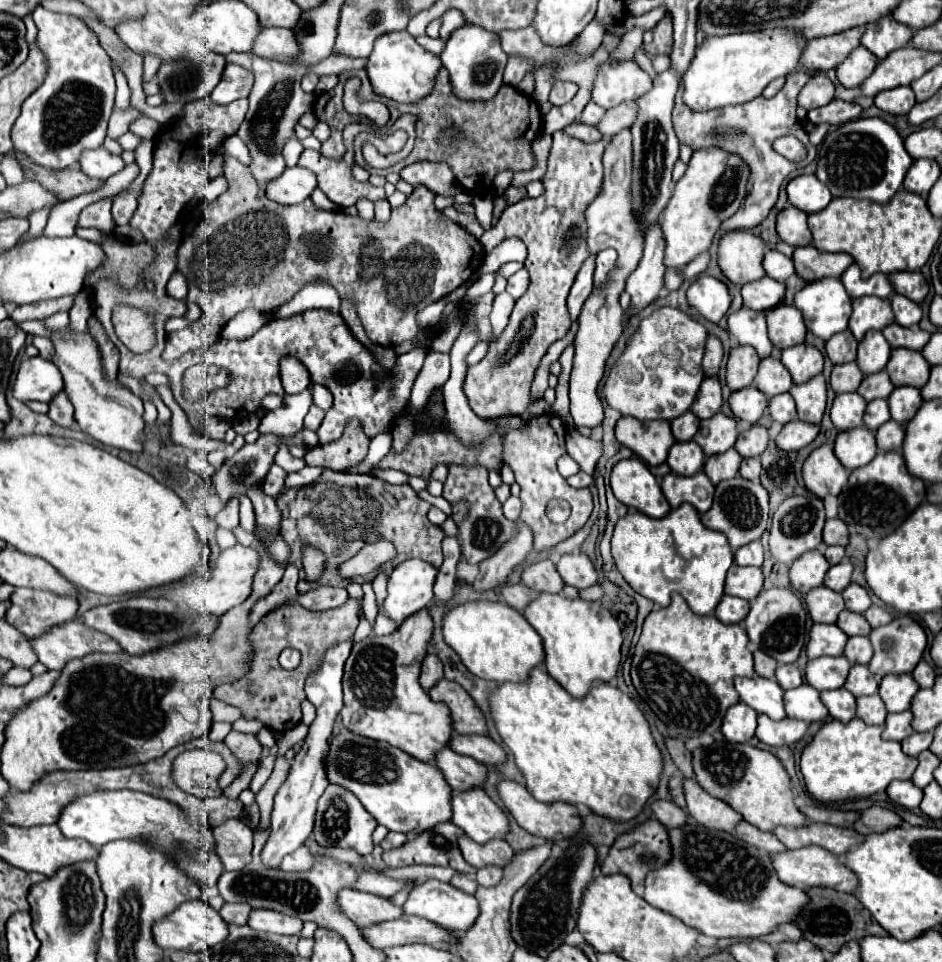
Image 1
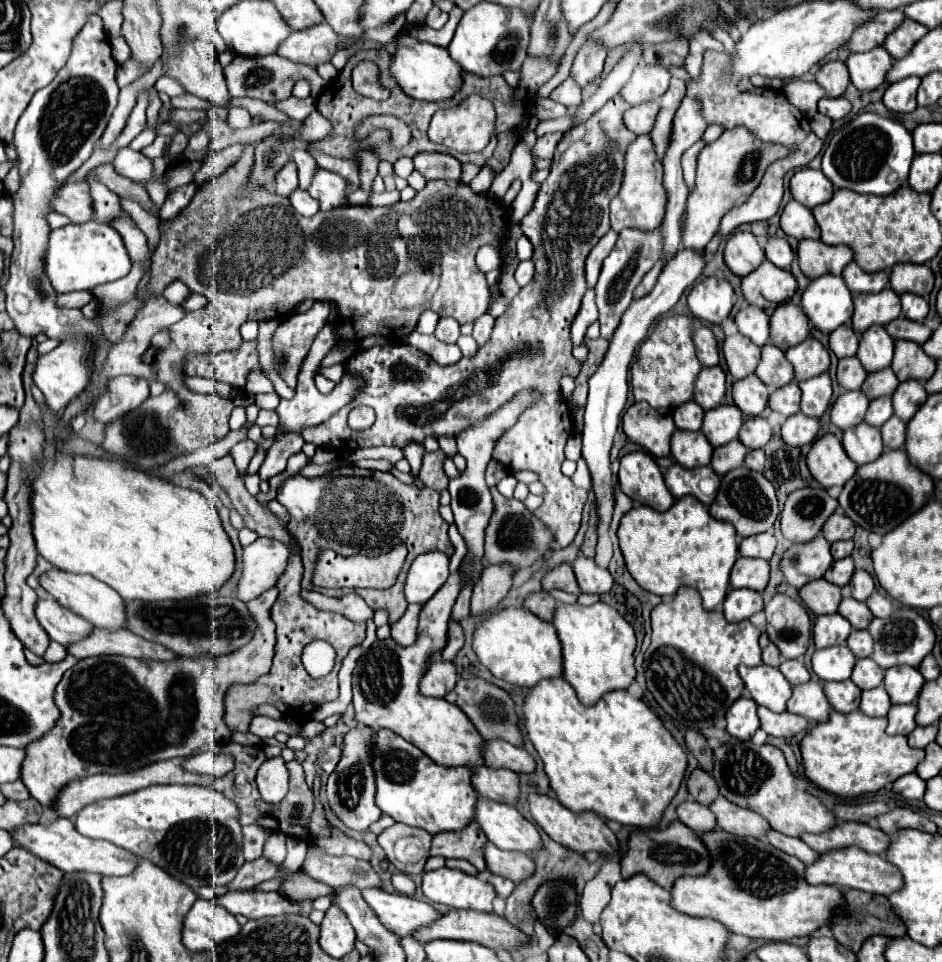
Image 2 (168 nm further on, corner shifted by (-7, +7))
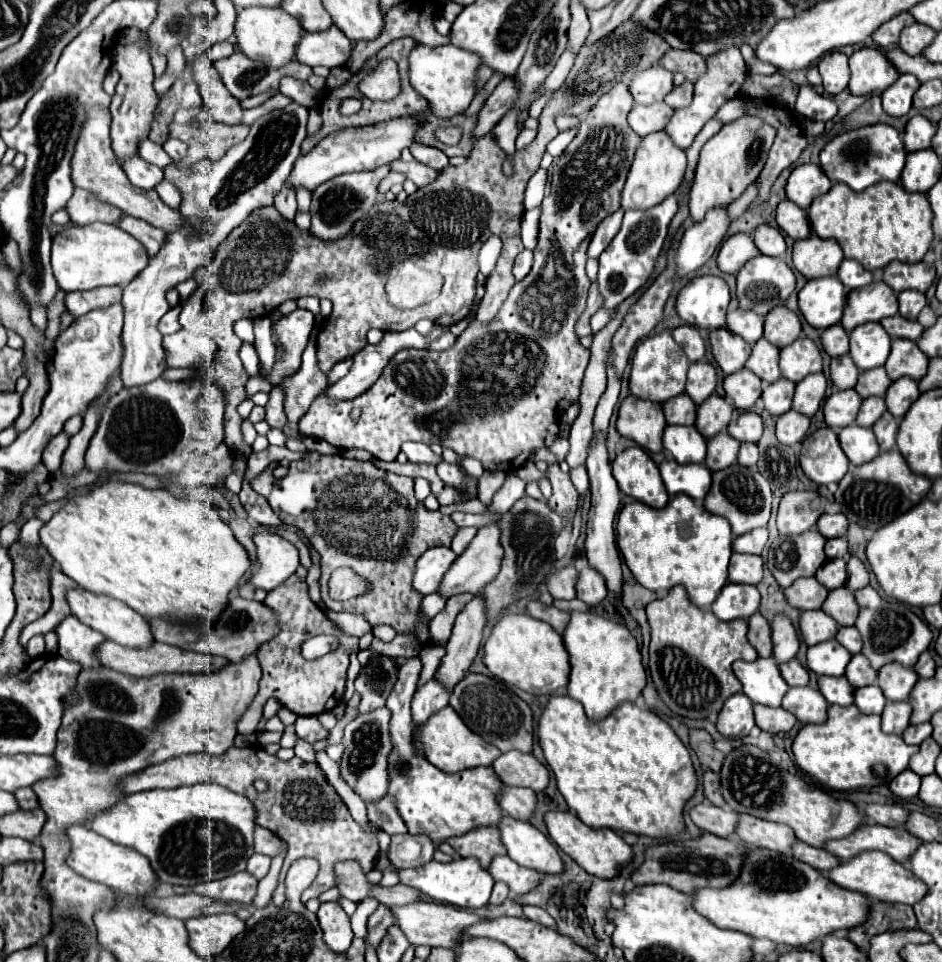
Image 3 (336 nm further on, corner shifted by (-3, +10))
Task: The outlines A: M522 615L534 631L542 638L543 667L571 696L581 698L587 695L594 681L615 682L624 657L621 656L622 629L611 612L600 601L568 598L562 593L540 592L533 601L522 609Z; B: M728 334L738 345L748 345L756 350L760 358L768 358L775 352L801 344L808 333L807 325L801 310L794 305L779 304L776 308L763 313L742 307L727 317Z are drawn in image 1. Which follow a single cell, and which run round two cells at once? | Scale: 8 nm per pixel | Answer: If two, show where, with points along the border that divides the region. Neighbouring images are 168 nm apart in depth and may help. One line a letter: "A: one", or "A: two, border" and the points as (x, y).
A: one
B: two, border (766, 313), (767, 335), (775, 351)

